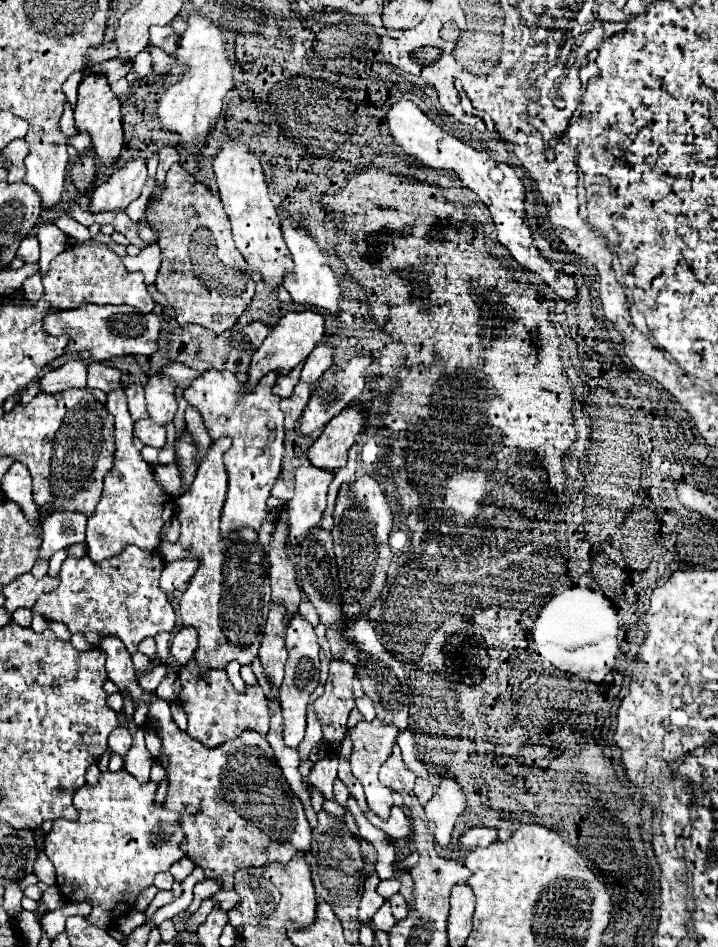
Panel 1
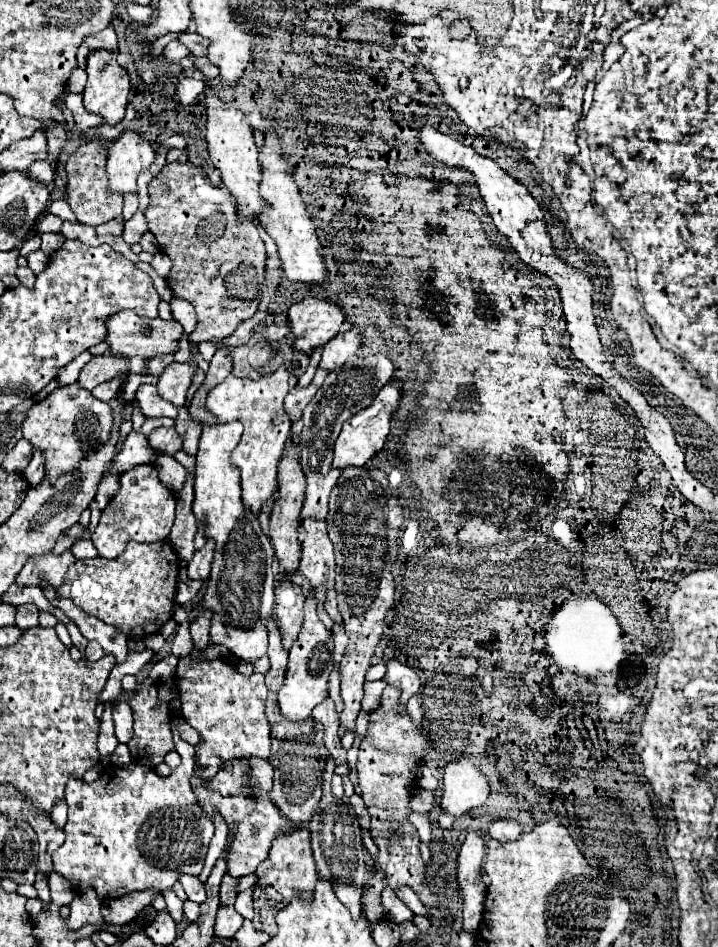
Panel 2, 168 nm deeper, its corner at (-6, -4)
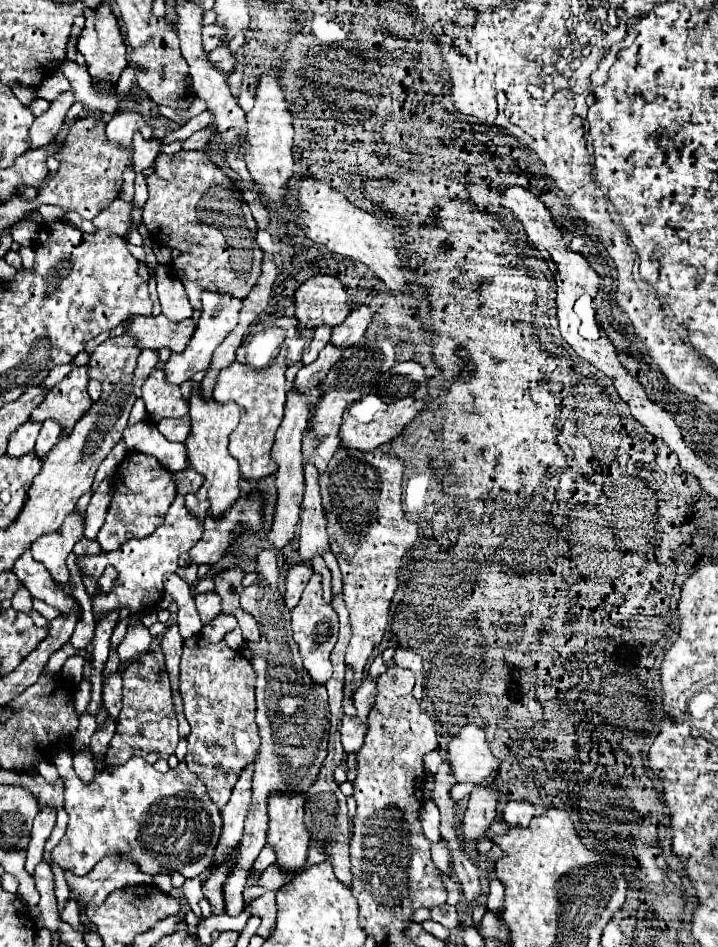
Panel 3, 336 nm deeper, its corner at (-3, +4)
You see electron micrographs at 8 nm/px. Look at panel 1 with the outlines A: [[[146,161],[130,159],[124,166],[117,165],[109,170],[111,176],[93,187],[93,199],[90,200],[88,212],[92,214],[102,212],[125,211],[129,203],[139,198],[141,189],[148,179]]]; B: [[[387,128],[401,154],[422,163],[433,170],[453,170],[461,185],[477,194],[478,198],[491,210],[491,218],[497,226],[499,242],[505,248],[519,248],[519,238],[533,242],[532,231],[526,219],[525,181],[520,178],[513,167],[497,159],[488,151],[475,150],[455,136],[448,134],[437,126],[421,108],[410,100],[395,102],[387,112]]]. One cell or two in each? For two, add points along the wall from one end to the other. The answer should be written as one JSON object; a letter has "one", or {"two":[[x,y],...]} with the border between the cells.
{"A":"one","B":"one"}

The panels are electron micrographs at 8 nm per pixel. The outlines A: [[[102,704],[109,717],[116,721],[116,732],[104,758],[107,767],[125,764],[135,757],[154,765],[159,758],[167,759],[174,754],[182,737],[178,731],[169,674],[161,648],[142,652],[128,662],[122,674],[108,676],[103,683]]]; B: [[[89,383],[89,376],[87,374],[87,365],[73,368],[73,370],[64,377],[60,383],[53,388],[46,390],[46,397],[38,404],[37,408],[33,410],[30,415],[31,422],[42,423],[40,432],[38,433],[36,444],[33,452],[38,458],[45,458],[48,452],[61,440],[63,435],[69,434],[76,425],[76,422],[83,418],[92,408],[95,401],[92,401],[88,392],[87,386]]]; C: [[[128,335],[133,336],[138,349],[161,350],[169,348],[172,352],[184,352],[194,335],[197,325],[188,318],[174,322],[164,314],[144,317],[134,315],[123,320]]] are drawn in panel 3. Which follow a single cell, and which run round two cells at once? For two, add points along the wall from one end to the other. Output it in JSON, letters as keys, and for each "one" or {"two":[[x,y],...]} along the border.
{"A":{"two":[[121,674],[122,706],[117,721]]},"B":{"two":[[42,423],[46,419],[53,419],[59,426],[62,435]]},"C":"one"}

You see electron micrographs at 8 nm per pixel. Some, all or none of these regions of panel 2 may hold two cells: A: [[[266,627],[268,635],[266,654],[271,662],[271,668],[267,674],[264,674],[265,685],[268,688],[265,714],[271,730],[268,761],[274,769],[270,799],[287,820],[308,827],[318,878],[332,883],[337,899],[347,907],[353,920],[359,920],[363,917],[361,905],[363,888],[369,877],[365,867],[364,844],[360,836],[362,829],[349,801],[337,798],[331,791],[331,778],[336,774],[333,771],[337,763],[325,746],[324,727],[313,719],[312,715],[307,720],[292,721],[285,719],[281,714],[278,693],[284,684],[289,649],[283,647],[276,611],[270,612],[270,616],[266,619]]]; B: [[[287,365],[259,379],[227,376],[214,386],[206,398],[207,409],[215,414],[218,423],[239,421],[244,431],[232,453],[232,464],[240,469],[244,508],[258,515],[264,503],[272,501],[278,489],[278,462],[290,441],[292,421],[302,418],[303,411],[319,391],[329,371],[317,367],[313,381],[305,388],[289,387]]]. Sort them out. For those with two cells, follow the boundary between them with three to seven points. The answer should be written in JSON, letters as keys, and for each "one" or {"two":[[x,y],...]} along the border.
{"A":{"two":[[329,755],[325,761],[322,774],[322,794],[317,809],[312,814],[307,825]]},"B":{"two":[[290,388],[283,398],[283,407],[291,421]]}}

